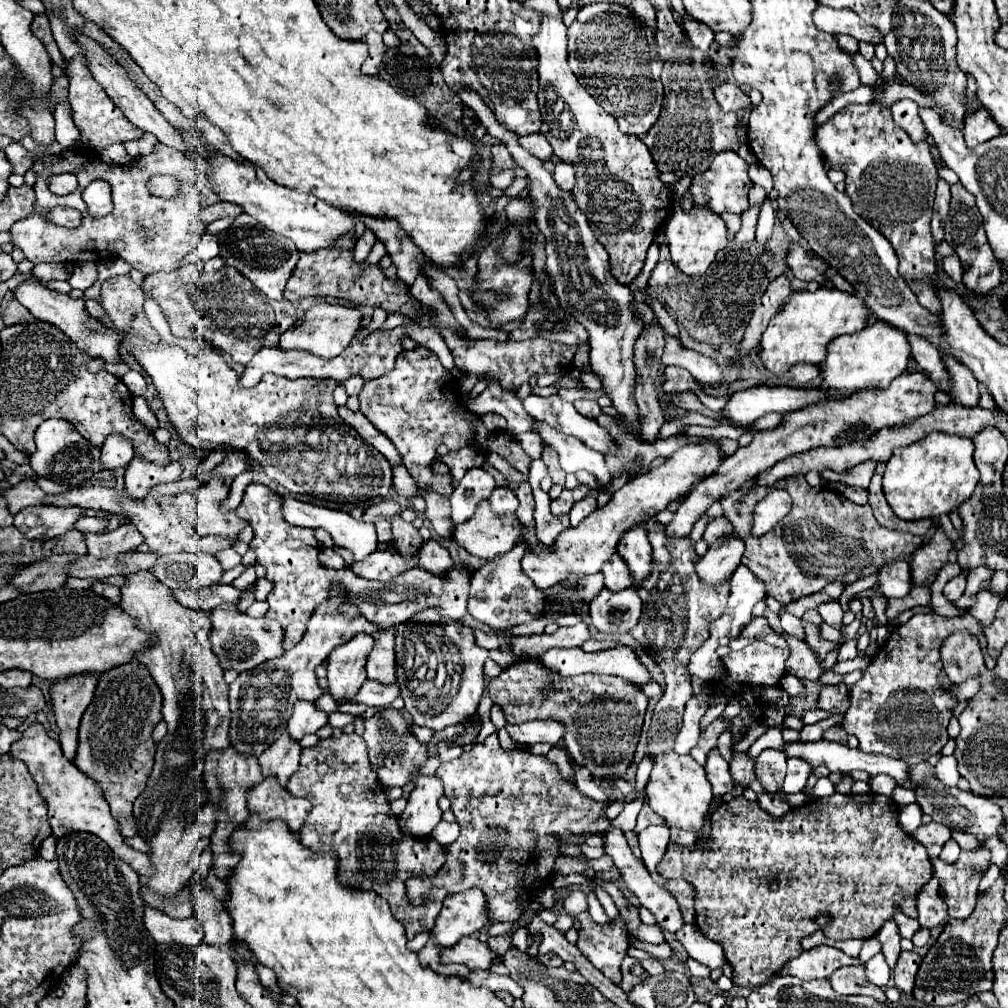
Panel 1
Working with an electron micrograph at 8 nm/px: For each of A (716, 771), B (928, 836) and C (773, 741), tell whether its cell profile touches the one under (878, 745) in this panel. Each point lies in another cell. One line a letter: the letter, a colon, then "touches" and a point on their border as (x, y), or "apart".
A: apart
B: apart
C: apart

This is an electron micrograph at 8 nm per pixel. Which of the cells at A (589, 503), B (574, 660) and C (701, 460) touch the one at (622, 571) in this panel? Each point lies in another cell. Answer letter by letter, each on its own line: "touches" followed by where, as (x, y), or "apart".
A: apart
B: apart
C: touches (606, 560)

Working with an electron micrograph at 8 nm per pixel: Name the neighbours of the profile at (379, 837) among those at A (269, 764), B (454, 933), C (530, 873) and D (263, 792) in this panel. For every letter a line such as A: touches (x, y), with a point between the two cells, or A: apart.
A: touches (296, 768)
B: touches (438, 914)
C: touches (443, 863)
D: touches (304, 797)

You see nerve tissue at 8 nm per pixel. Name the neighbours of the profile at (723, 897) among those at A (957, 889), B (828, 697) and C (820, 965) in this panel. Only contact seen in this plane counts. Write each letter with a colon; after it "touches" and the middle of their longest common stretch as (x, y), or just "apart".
A: touches (931, 868)
B: apart
C: touches (787, 961)

